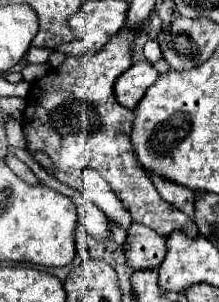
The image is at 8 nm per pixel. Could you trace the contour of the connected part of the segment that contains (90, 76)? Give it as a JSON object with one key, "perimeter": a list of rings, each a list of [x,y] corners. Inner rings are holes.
{"perimeter":[[[123,27],[121,31],[117,31],[117,35],[111,35],[109,41],[105,43],[105,47],[93,55],[67,55],[65,61],[53,69],[51,73],[47,73],[45,77],[37,79],[35,83],[31,83],[33,87],[29,89],[27,95],[27,107],[23,113],[23,133],[27,139],[27,151],[43,151],[47,153],[55,165],[55,177],[78,191],[79,173],[85,167],[91,167],[95,171],[101,173],[101,177],[111,185],[111,189],[117,193],[117,197],[123,201],[123,205],[131,211],[133,221],[139,221],[147,227],[153,227],[159,235],[167,237],[171,231],[183,231],[189,237],[199,235],[197,225],[193,223],[193,219],[189,219],[185,213],[177,211],[175,207],[169,207],[169,203],[165,203],[161,199],[161,195],[157,195],[157,189],[153,187],[149,175],[145,175],[145,167],[141,167],[141,163],[137,163],[137,155],[133,155],[133,143],[131,143],[131,127],[133,127],[133,109],[121,107],[121,103],[117,103],[115,99],[115,81],[119,79],[119,75],[123,71],[127,71],[133,65],[133,47],[135,39],[139,37],[141,29],[137,31],[129,31],[129,27]]]}

